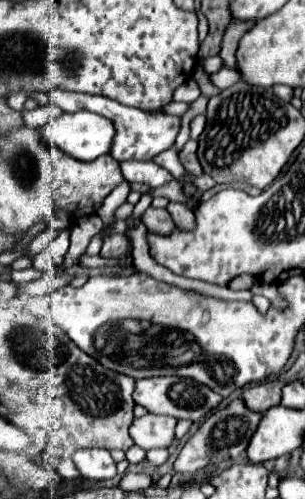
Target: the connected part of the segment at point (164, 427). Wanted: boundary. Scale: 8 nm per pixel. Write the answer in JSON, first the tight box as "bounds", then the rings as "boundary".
{"bounds":[129,413,177,449],"boundary":[[[147,413],[133,421],[129,433],[141,449],[169,449],[175,441],[175,425],[177,419],[169,415],[153,415]]]}

